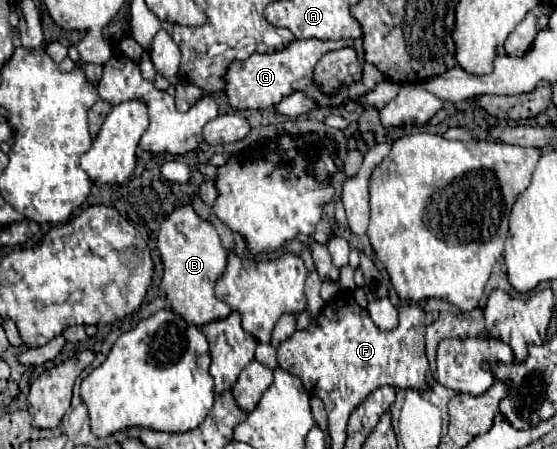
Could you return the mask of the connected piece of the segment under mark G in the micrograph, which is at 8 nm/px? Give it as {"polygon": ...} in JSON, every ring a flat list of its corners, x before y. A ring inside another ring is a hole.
{"polygon":[[294,39,286,49,270,53,270,55,260,55,254,53,252,57,244,61,234,61,230,63,228,71,224,73,224,93,228,97,228,103,232,109,266,109,272,105,278,105,286,95,290,95,294,89,300,89,308,93,312,99,316,99,324,107,340,107,344,105,346,99,354,99,376,87,380,81,384,81,384,75,370,63,364,61,364,51,362,51,362,39,340,39,340,41,320,41,320,39],[342,47,352,47,358,53,358,61,362,63,362,79,350,85,342,85,336,89,334,97,328,99,320,93,320,87,314,87,314,67,320,61,320,57,328,51,336,51]]}

